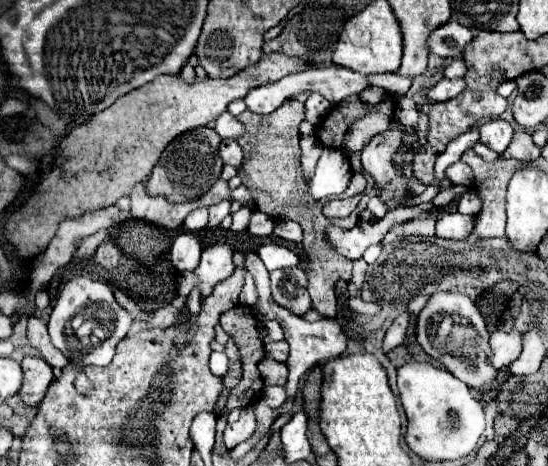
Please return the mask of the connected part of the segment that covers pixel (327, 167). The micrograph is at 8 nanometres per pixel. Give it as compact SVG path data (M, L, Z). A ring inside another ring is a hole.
M323 148L323 154L317 162L315 174L309 182L309 192L315 200L335 198L345 192L351 182L351 166L347 152L337 148Z

